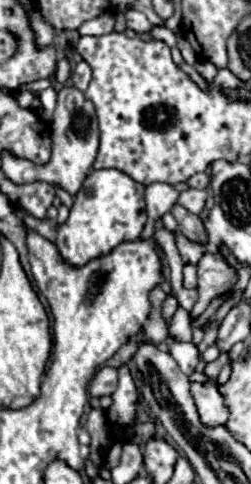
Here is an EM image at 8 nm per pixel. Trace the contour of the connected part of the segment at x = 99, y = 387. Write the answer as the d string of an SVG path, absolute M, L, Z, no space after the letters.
M103 366L103 368L95 374L93 382L89 384L89 394L91 394L91 396L97 396L97 398L101 398L101 396L111 396L111 394L115 392L115 388L117 388L117 368Z

